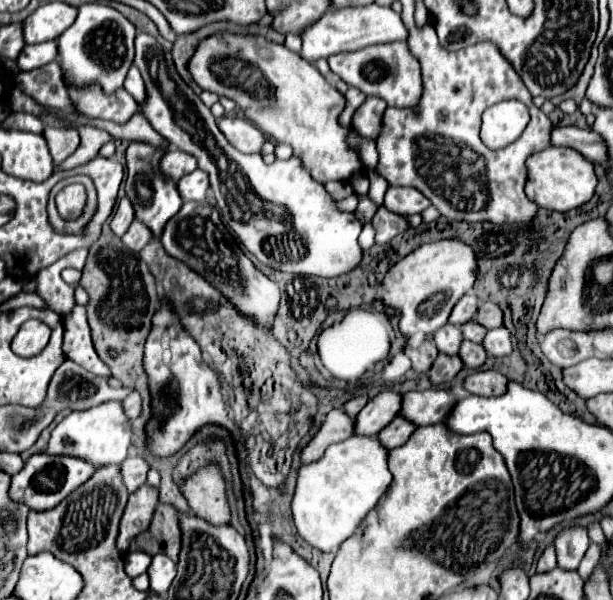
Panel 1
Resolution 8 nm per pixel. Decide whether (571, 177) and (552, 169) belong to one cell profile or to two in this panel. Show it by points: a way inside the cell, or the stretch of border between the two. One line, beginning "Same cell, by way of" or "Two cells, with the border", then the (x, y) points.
Same cell, by way of (562, 175)

